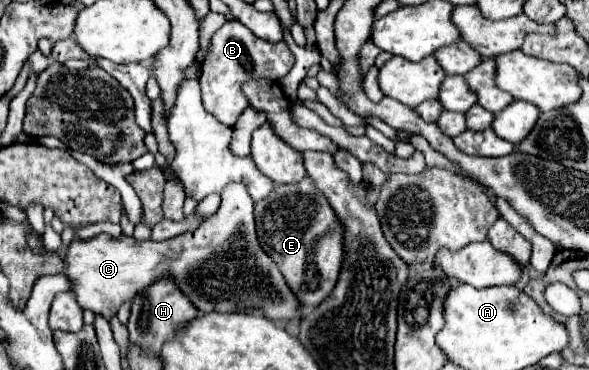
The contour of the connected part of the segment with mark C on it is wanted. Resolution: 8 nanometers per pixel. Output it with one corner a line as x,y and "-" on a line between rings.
228,184
218,212
196,230
154,242
100,234
88,242
74,240
64,256
66,276
84,310
112,318
124,302
160,278
172,278
200,312
260,312
270,320
302,320
300,300
288,290
276,262
264,254
254,226
254,204
242,184

